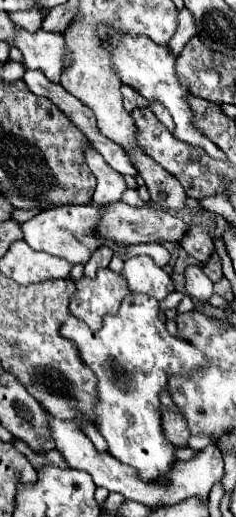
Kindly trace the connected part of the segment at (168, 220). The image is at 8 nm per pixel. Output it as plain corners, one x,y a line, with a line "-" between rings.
117,201
109,207
105,207
105,213
101,217
101,225
99,225
97,233
101,237
107,237
107,239
113,239
113,241
119,241
119,243
147,243
147,241
177,243
187,233
187,225
179,217
171,215
165,209
155,209
155,207
147,207
147,205
131,207
127,203

